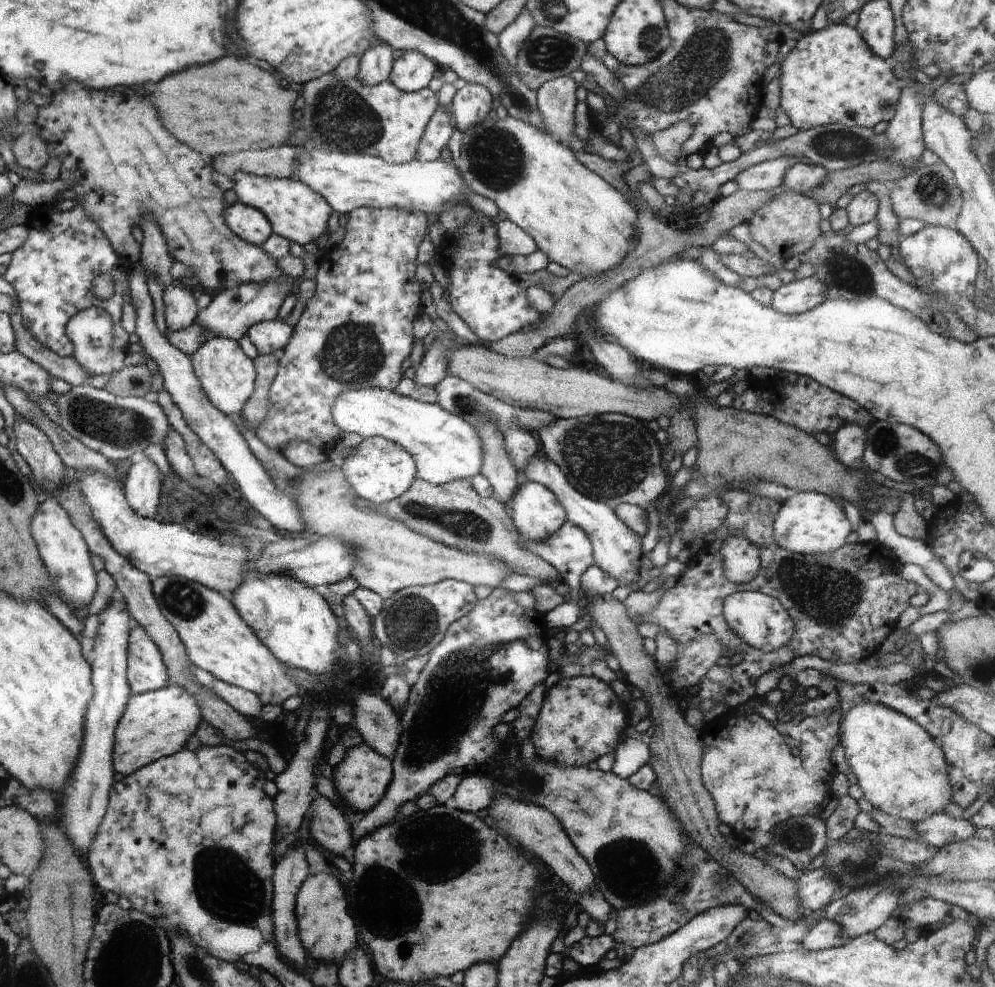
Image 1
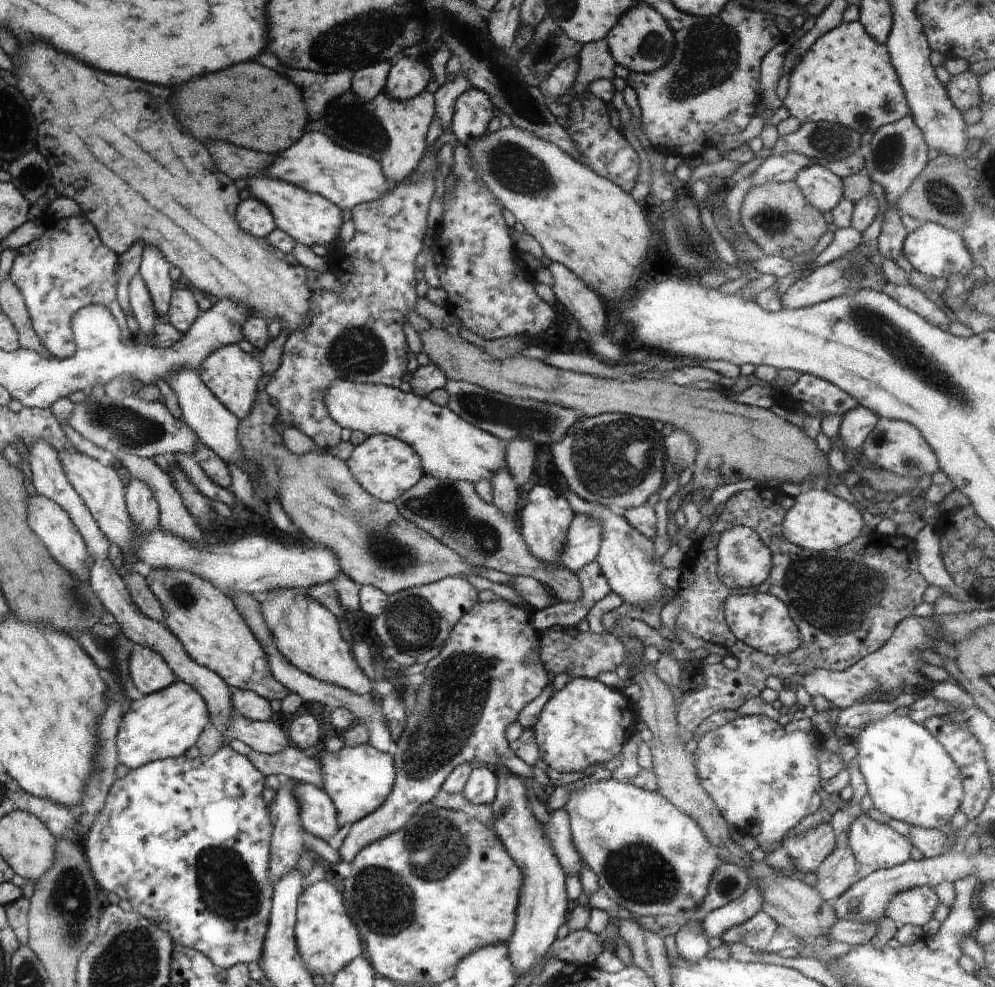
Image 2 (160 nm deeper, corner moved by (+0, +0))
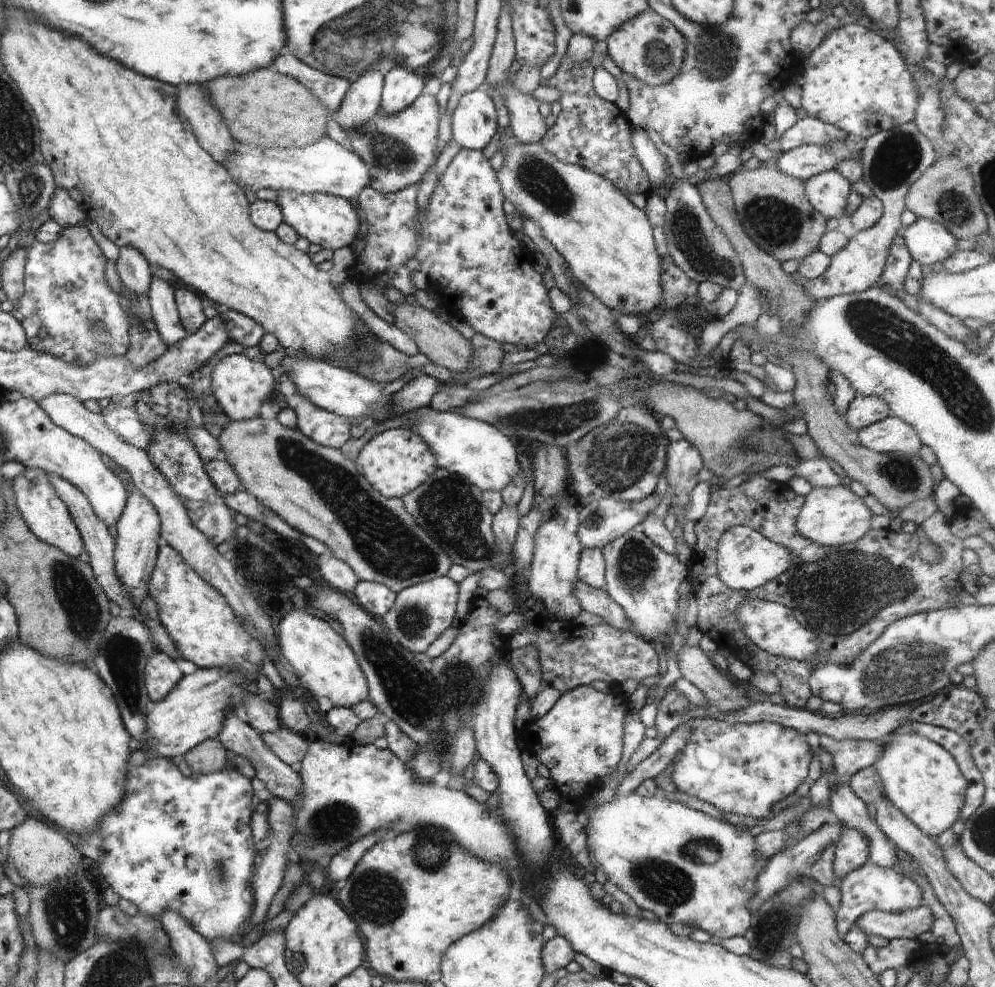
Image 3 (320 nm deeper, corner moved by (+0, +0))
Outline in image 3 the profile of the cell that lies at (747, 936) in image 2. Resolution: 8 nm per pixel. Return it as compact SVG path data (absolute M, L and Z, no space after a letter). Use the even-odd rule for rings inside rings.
M596 791L591 794L586 805L588 803L592 803L593 808L591 814L586 817L588 822L584 823L586 829L589 828L590 830L587 834L587 848L594 852L597 862L600 863L611 883L616 883L627 895L630 895L638 908L650 910L652 914L656 914L657 918L667 925L674 924L674 922L694 922L697 928L705 930L710 936L716 936L720 940L745 936L745 932L751 923L752 912L749 911L749 905L755 897L756 879L768 862L766 857L759 857L756 848L756 837L749 830L742 826L733 826L732 823L717 820L716 817L692 809L682 803L672 802L658 796L643 797L636 792L621 797L614 796L610 801L604 802L600 799L600 793Z

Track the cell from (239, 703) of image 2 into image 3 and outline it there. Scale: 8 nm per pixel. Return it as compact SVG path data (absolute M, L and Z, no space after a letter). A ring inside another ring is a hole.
M250 692L243 697L243 705L248 714L248 724L258 733L273 733L280 728L279 712L270 700Z

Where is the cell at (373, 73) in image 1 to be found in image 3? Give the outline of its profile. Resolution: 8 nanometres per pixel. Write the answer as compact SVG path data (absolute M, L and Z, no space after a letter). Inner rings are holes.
M375 67L367 70L346 91L334 118L342 128L364 127L372 120L381 105L384 69Z

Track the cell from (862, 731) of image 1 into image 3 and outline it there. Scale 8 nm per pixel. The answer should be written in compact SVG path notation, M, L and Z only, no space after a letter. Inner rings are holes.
M894 731L893 738L885 743L883 755L873 765L882 779L888 800L924 834L935 839L961 817L968 781L955 758L939 744L918 735L896 735Z

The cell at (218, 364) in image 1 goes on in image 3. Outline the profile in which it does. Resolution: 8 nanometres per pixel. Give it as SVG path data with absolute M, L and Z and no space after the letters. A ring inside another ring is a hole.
M228 355L223 358L211 372L213 400L228 416L229 421L253 419L260 416L260 407L264 402L272 401L276 395L276 372L264 363L250 360L244 355Z

